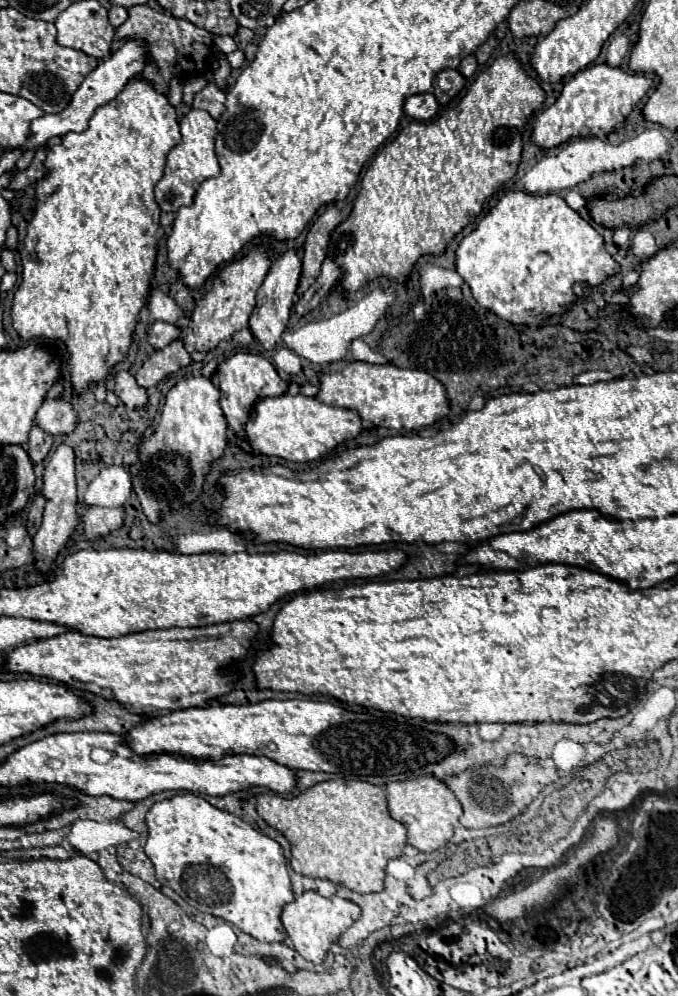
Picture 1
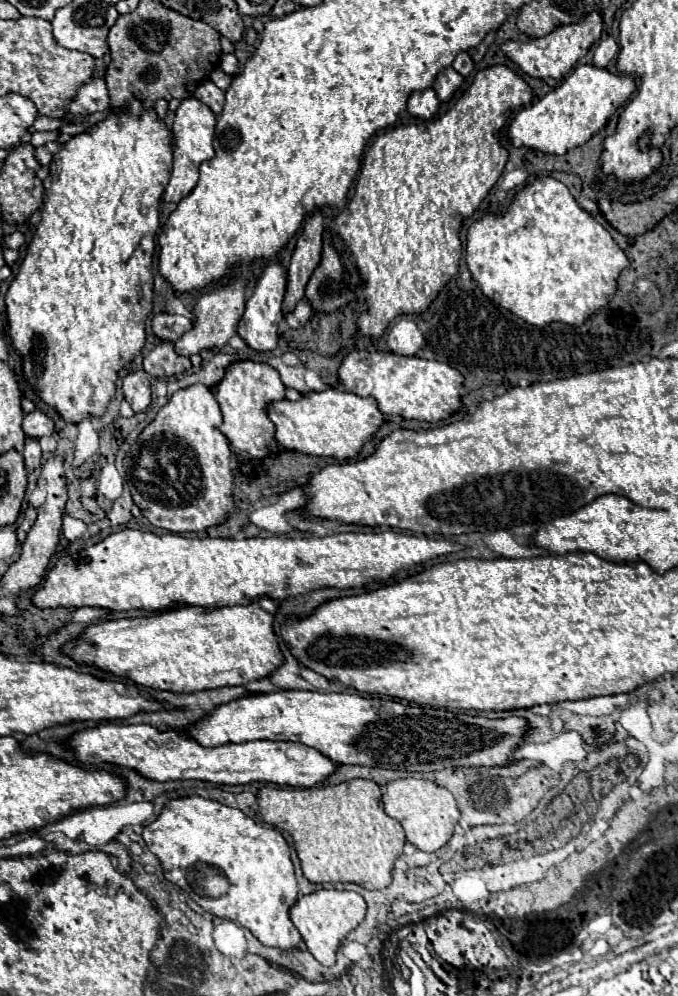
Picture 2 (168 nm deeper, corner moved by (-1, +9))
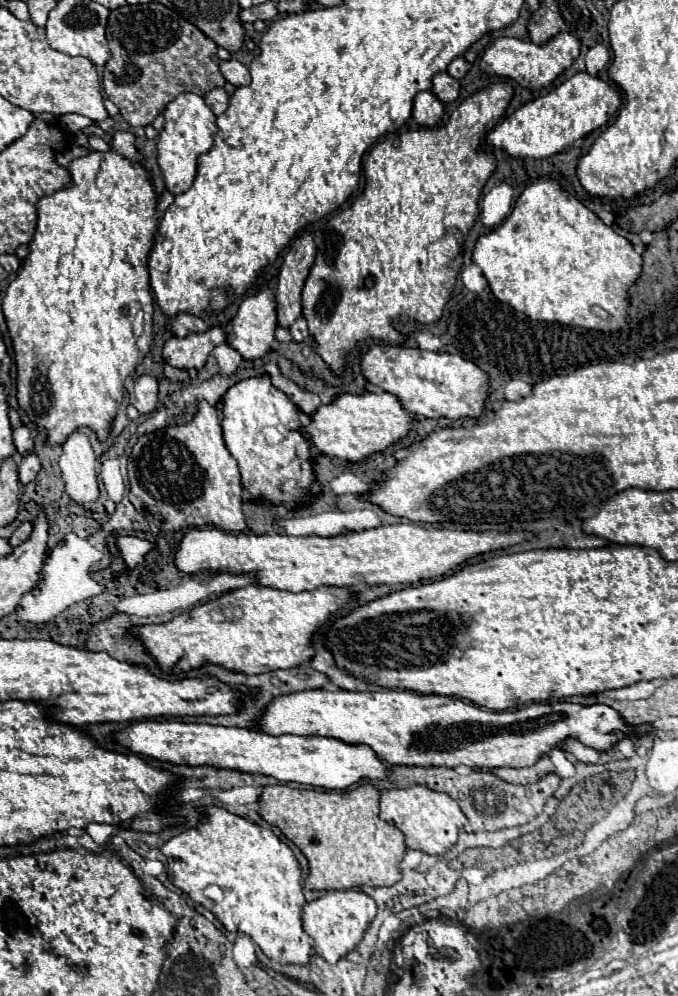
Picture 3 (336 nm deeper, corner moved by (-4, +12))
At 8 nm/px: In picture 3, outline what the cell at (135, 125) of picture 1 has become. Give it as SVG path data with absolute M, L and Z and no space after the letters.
M115 132L113 134L113 152L91 152L89 156L77 158L71 162L71 184L67 188L53 192L51 196L43 196L37 202L37 230L29 244L29 256L23 260L17 278L9 284L7 294L3 298L3 314L9 330L9 338L13 344L15 366L17 366L17 402L21 410L27 414L29 424L47 430L47 444L63 444L69 434L79 428L91 428L97 434L97 440L105 440L111 430L111 422L117 416L119 404L123 400L123 382L127 376L135 372L141 360L149 354L153 332L151 332L151 316L154 312L154 298L149 288L149 270L147 270L147 256L153 248L155 232L159 226L157 220L157 196L151 184L147 170L141 166L141 154L135 148L135 136L131 132Z

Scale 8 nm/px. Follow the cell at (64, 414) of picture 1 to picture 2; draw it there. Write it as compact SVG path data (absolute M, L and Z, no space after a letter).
M32 411L24 417L22 429L26 435L30 437L44 437L44 435L52 435L54 433L54 421L46 411Z

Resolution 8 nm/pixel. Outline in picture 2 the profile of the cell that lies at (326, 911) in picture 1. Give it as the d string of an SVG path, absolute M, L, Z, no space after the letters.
M318 889L308 895L300 895L298 901L290 909L290 919L300 931L308 951L322 965L336 963L336 949L342 939L358 927L358 923L366 915L366 901L356 891L338 891L338 889Z

